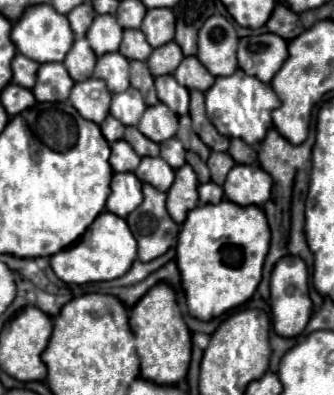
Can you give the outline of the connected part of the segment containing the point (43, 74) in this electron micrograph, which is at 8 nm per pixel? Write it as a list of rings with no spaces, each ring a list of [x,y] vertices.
[[[43,63],[37,73],[37,83],[31,89],[37,101],[65,101],[73,79],[69,77],[63,63]]]

